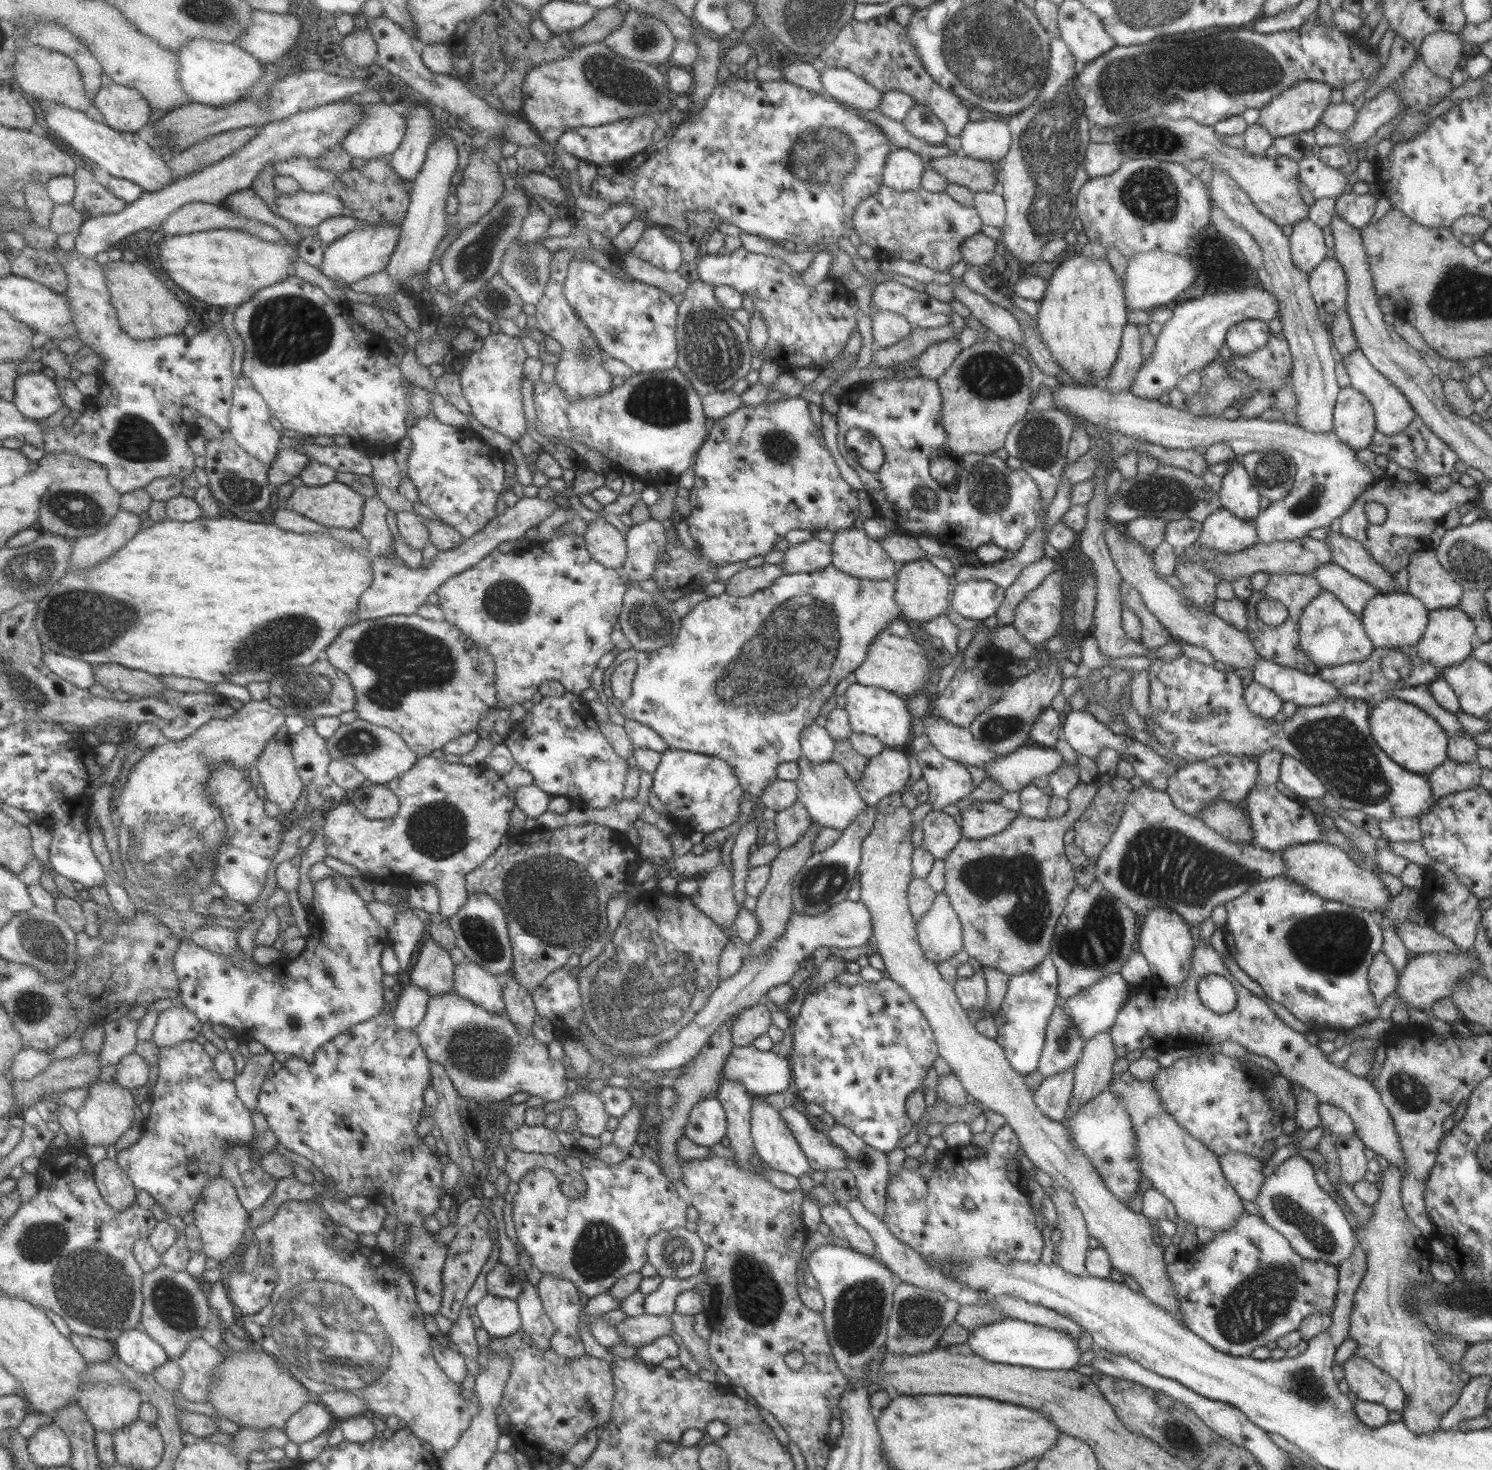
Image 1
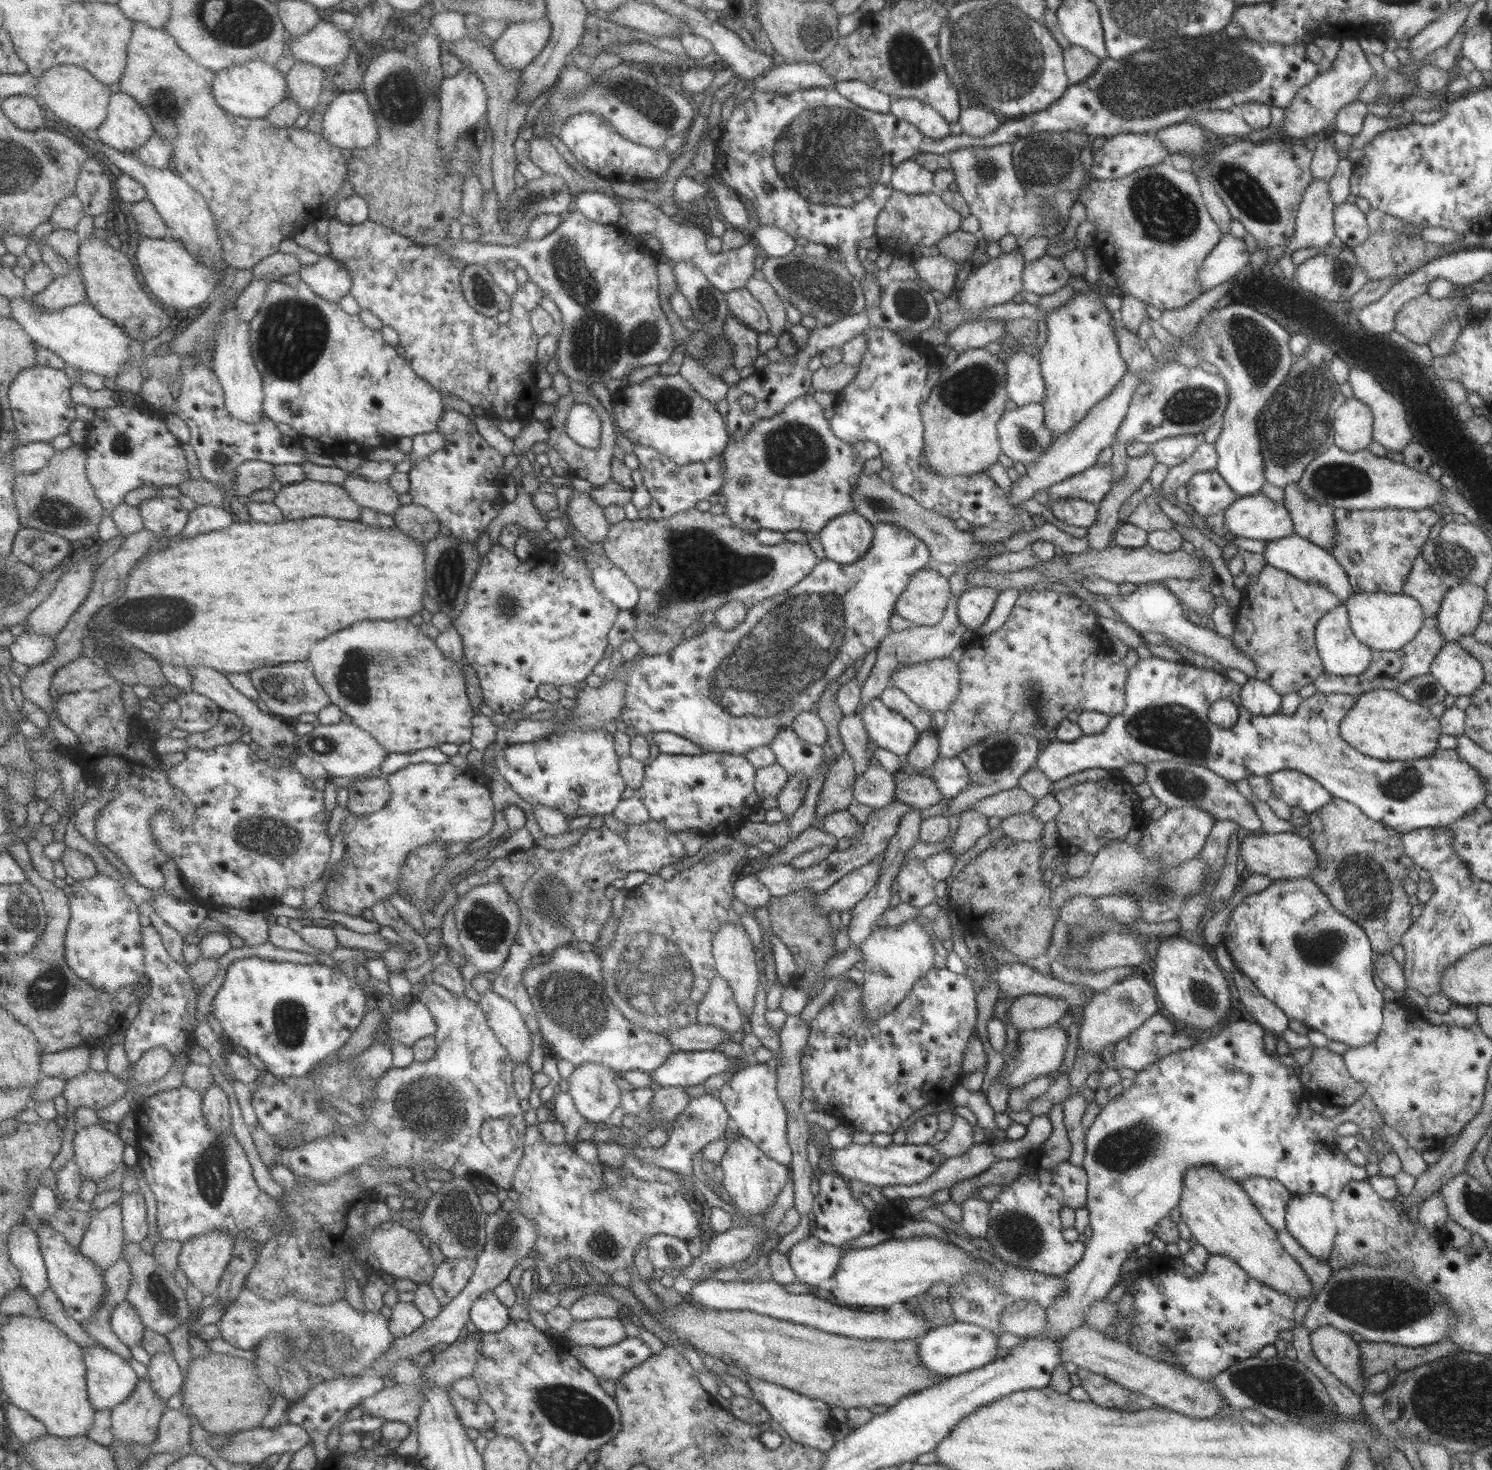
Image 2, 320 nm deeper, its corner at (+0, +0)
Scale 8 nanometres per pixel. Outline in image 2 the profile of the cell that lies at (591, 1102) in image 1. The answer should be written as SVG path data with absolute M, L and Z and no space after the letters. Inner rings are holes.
M584 1062L577 1065L569 1075L566 1081L568 1084L567 1092L571 1095L577 1112L589 1124L606 1126L611 1111L620 1106L622 1092L617 1086L616 1075L617 1073L608 1066L594 1062Z

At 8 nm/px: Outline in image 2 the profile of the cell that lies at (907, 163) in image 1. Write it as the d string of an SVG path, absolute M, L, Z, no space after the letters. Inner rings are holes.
M907 159L892 169L890 185L905 194L925 194L932 192L932 178L933 173L930 170Z

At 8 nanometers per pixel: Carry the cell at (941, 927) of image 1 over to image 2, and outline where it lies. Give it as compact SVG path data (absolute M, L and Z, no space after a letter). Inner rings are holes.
M915 919L904 922L902 925L894 927L879 927L873 929L863 942L860 942L860 952L862 953L863 983L860 987L860 1015L863 1020L874 1020L887 1014L896 1004L899 1004L903 997L912 989L913 983L931 967L933 967L933 950L929 936Z

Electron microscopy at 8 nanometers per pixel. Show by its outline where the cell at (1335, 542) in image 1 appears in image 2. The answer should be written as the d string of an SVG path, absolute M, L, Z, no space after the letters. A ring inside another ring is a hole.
M1289 483L1282 489L1282 504L1290 514L1294 534L1328 550L1335 534L1333 508L1310 501L1298 489L1297 483Z

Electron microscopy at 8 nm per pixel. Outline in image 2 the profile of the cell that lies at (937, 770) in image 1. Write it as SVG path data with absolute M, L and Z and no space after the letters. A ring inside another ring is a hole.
M898 770L893 773L894 798L915 809L929 809L943 797L931 779L925 776L907 776Z

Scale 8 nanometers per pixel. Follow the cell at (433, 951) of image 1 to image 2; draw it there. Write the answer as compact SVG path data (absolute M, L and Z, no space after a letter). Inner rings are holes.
M426 978L415 994L415 999L425 1003L436 1017L438 1043L437 1054L429 1060L414 1060L408 1067L392 1067L382 1077L379 1085L372 1090L372 1097L361 1106L366 1121L355 1122L352 1127L342 1126L340 1131L329 1133L324 1137L314 1138L311 1142L294 1148L284 1148L279 1159L297 1176L315 1179L319 1182L329 1182L338 1179L342 1174L353 1171L362 1164L367 1164L369 1158L383 1158L393 1167L427 1168L430 1164L441 1170L451 1172L453 1166L463 1164L468 1172L482 1177L496 1188L507 1191L512 1188L513 1175L521 1156L508 1155L499 1158L481 1142L481 1125L484 1120L498 1118L510 1122L517 1131L519 1138L524 1138L525 1120L523 1110L519 1106L517 1094L513 1094L514 1066L511 1066L511 1056L501 1047L495 1032L489 1030L487 1016L483 1016L481 1005L465 996L457 996L453 991Z

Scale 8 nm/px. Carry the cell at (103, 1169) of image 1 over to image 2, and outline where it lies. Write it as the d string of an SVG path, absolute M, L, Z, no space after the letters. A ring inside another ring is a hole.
M119 1199L116 1204L93 1214L92 1223L79 1248L83 1255L97 1263L97 1267L107 1271L123 1255L126 1242L124 1216Z

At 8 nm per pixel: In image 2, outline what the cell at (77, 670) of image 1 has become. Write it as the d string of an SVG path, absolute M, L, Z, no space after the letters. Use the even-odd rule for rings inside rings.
M26 630L16 637L8 649L15 661L30 668L44 663L56 654L56 639Z

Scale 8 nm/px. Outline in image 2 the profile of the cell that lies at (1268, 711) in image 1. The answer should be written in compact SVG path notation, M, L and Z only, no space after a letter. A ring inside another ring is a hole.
M1247 678L1238 692L1239 704L1254 715L1270 715L1280 708L1280 695L1269 684L1255 678Z

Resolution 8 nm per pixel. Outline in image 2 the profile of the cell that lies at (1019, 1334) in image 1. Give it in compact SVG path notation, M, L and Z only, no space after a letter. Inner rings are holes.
M963 1322L936 1326L927 1329L917 1339L918 1358L929 1373L939 1377L953 1377L981 1368L980 1366L987 1365L995 1359L997 1335L995 1330L985 1330Z

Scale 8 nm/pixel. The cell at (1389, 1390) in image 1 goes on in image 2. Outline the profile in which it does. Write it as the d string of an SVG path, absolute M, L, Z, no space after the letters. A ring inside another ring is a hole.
M1329 1325L1308 1333L1315 1358L1322 1366L1357 1395L1365 1391L1358 1357L1358 1340Z

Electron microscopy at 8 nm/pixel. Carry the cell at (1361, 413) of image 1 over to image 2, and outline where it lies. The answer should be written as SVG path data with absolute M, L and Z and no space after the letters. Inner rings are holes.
M1355 397L1343 399L1334 412L1334 445L1345 452L1367 448L1372 439L1372 413L1369 407Z

